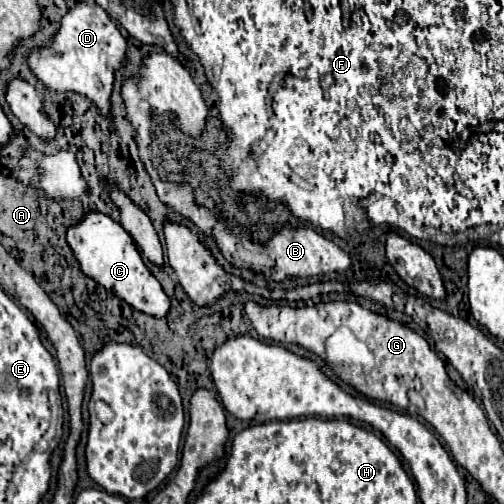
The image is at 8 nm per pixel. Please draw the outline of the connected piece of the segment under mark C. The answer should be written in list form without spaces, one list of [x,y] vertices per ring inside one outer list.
[[[84,212],[78,224],[68,226],[66,230],[66,242],[70,250],[74,252],[74,258],[80,264],[80,270],[96,280],[100,286],[104,286],[108,292],[118,296],[120,300],[128,302],[140,312],[152,314],[152,316],[166,316],[170,308],[170,298],[164,294],[160,282],[152,276],[152,272],[146,268],[140,248],[136,248],[136,242],[132,240],[130,232],[122,228],[120,222],[112,220],[110,216],[102,212]]]

